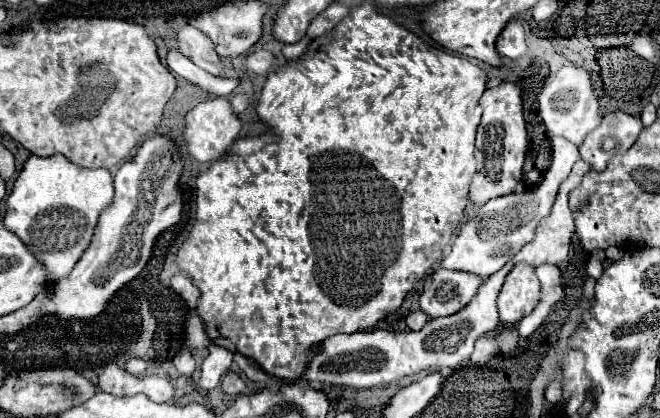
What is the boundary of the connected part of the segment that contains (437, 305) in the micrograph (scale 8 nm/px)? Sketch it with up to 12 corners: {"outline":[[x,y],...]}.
{"outline":[[438,268],[424,282],[420,308],[430,318],[452,316],[484,280]]}

